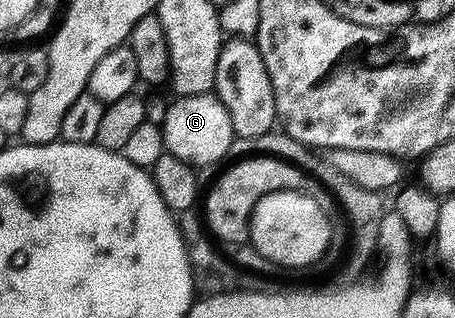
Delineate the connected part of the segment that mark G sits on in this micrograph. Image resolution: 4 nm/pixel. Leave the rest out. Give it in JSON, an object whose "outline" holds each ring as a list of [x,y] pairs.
{"outline":[[[217,95],[178,96],[175,101],[175,104],[167,110],[166,117],[163,118],[162,124],[160,123],[163,144],[170,140],[170,147],[167,148],[166,152],[174,148],[171,154],[173,155],[175,152],[178,152],[176,158],[191,166],[214,164],[217,160],[224,159],[225,156],[229,154],[230,147],[236,144],[236,137],[232,130],[232,122],[228,118],[228,110],[224,110],[224,106],[218,101]]]}

